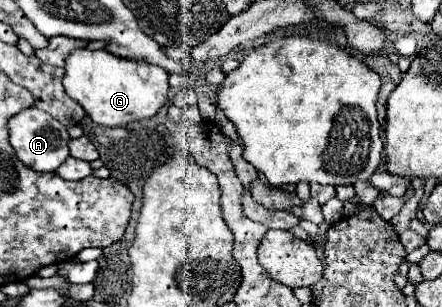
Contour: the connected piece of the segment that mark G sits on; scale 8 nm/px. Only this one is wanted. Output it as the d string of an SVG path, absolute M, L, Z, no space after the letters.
M75 49L65 61L65 91L85 113L105 127L119 127L131 121L153 117L167 101L169 73L163 67L147 65L147 61L127 61L105 49Z

